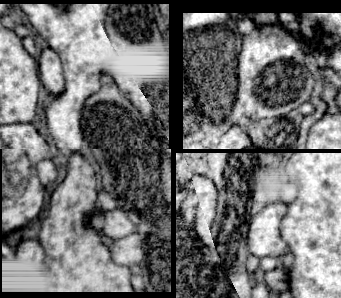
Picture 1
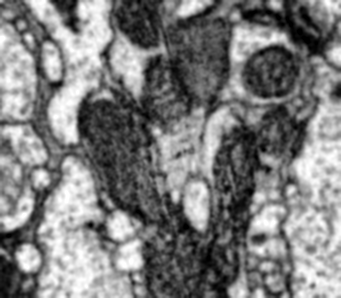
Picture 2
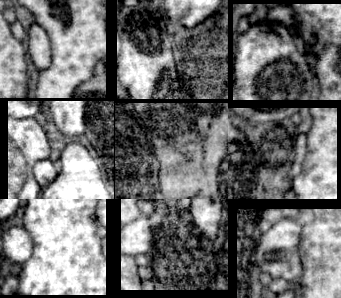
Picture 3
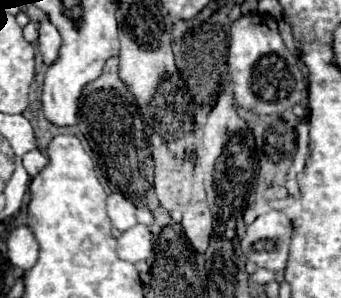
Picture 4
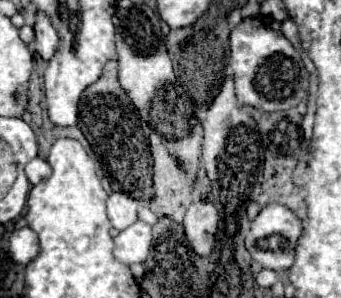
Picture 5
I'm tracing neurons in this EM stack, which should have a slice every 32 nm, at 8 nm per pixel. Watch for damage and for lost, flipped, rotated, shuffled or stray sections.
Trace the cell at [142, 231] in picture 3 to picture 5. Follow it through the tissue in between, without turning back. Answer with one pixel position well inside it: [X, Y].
[133, 246]

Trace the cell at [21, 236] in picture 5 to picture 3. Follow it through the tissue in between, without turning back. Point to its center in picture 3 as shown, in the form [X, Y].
[18, 246]

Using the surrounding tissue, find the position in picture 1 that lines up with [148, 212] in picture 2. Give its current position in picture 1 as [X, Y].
[149, 209]

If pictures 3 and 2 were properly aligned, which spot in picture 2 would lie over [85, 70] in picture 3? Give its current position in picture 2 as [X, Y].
[96, 80]

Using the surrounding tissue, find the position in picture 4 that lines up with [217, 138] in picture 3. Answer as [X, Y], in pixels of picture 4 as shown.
[214, 139]

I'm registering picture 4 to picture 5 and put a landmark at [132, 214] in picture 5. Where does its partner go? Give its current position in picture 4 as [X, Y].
[133, 215]

